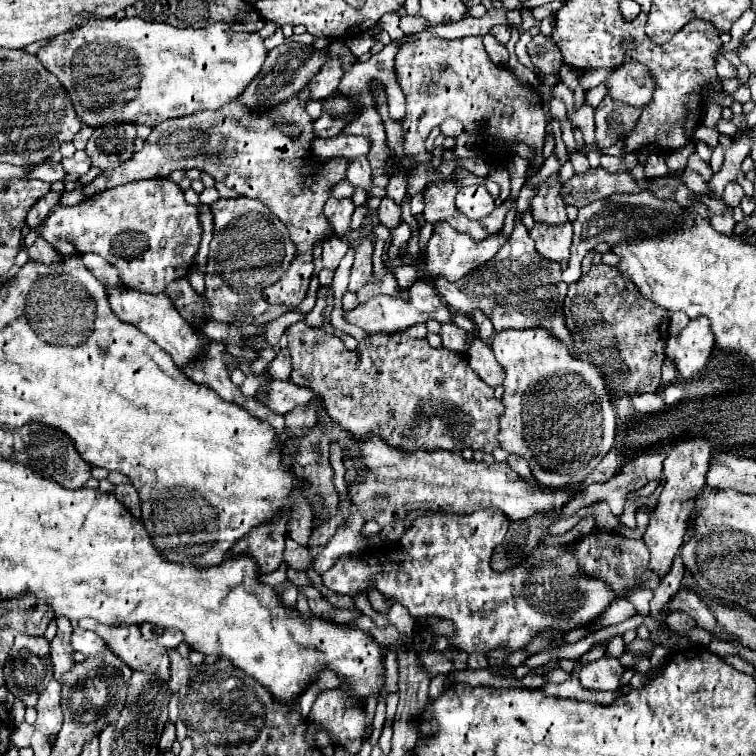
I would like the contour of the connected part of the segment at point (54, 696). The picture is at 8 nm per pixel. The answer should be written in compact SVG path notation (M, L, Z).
M50 680L48 688L40 694L40 700L36 704L38 720L36 730L44 732L46 736L56 734L62 726L62 710L60 710L60 694L58 694L58 682Z

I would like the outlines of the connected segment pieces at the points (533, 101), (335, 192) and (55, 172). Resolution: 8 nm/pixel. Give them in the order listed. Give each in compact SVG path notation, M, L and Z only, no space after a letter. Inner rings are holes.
M418 32L402 44L396 54L398 84L406 94L406 118L400 122L404 128L404 150L410 154L414 166L430 164L432 154L426 152L424 142L432 128L440 126L444 118L460 118L466 126L476 128L478 120L488 120L488 130L480 132L484 140L500 140L504 144L526 142L536 146L538 152L530 160L542 162L542 144L546 132L544 110L540 94L534 88L524 86L514 72L496 66L482 44L482 36L468 36L454 40L438 40L428 32ZM414 56L424 56L414 62Z
M342 180L340 184L336 184L332 190L330 190L330 196L348 196L348 198L352 198L352 194L354 194L354 186L348 182L348 180Z
M46 160L46 162L42 162L42 164L36 164L34 170L32 170L28 176L52 184L52 182L64 182L66 172L64 172L64 168L62 168L60 164L56 164L56 162L48 162L48 160Z

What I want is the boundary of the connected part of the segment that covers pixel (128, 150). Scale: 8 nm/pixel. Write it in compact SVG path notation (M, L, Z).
M134 124L100 126L88 140L86 152L92 158L92 166L98 166L102 170L114 170L122 162L130 160L134 152L134 140L136 140Z

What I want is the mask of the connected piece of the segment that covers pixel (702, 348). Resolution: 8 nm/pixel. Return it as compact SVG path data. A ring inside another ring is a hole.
M706 316L694 318L688 326L666 340L664 354L668 360L674 362L678 374L682 378L694 376L710 358L714 348L714 334L710 330L710 320Z

